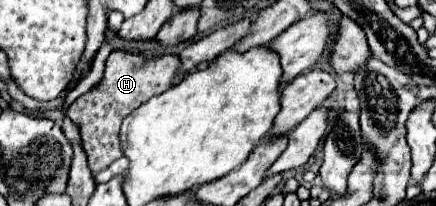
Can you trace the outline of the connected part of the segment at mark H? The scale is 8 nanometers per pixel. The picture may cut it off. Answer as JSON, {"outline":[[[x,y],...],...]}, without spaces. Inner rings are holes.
{"outline":[[[112,51],[106,59],[104,77],[98,85],[88,89],[70,105],[70,119],[80,125],[84,151],[88,155],[88,167],[92,173],[104,171],[112,161],[120,159],[120,125],[122,119],[136,107],[146,103],[150,97],[166,91],[172,81],[180,77],[180,57],[178,55],[158,55],[142,57],[126,51]]]}

